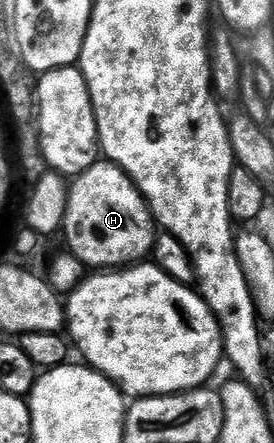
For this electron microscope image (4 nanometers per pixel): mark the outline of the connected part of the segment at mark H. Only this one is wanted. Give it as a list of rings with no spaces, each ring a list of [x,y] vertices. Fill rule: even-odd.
[[[109,162],[93,164],[87,172],[73,181],[70,205],[66,208],[64,237],[70,243],[69,255],[74,256],[90,270],[121,270],[145,261],[153,253],[156,241],[156,221],[150,205],[146,203],[134,181],[123,168]]]

